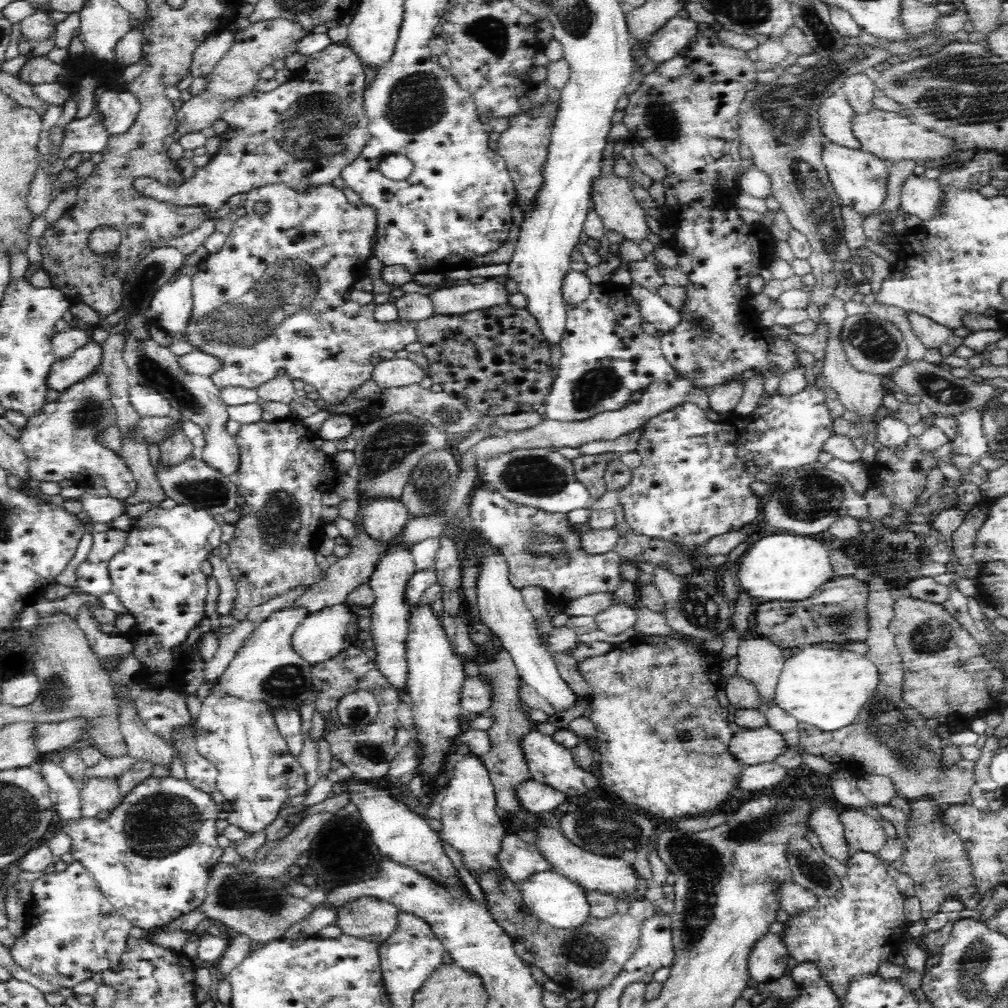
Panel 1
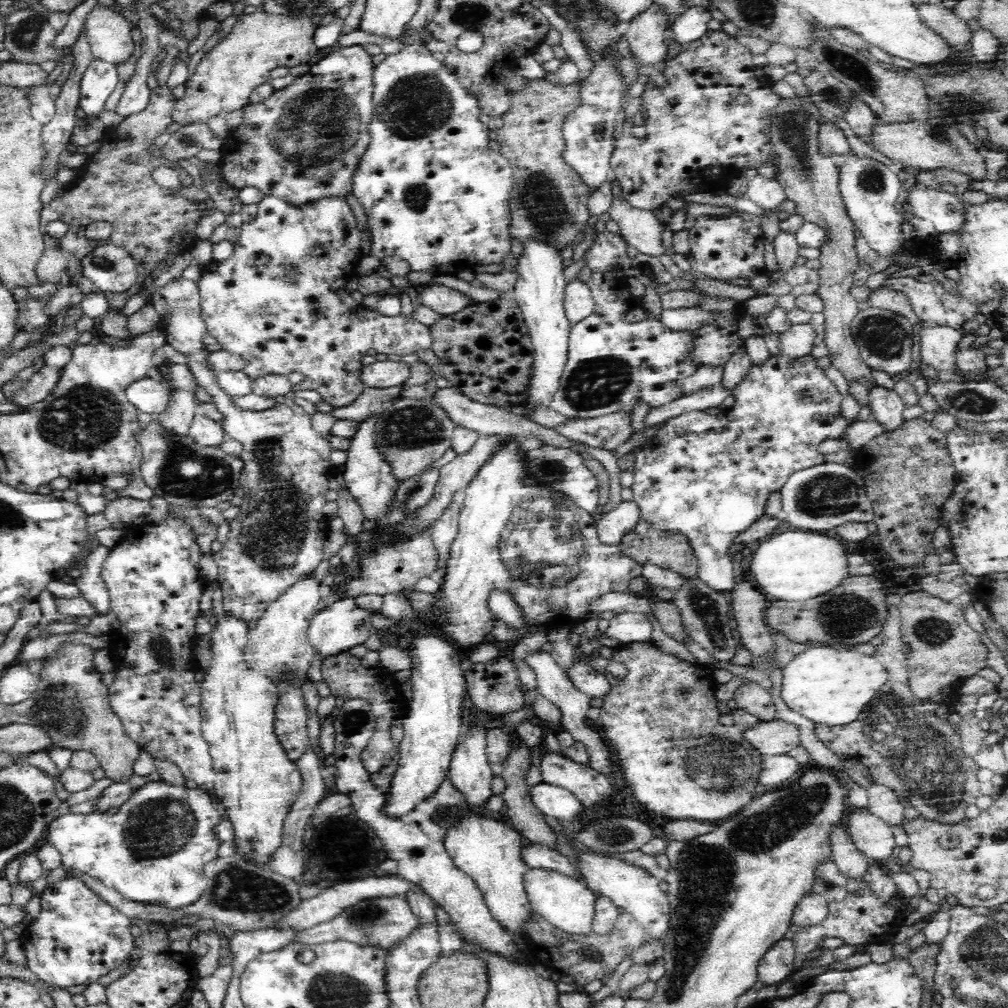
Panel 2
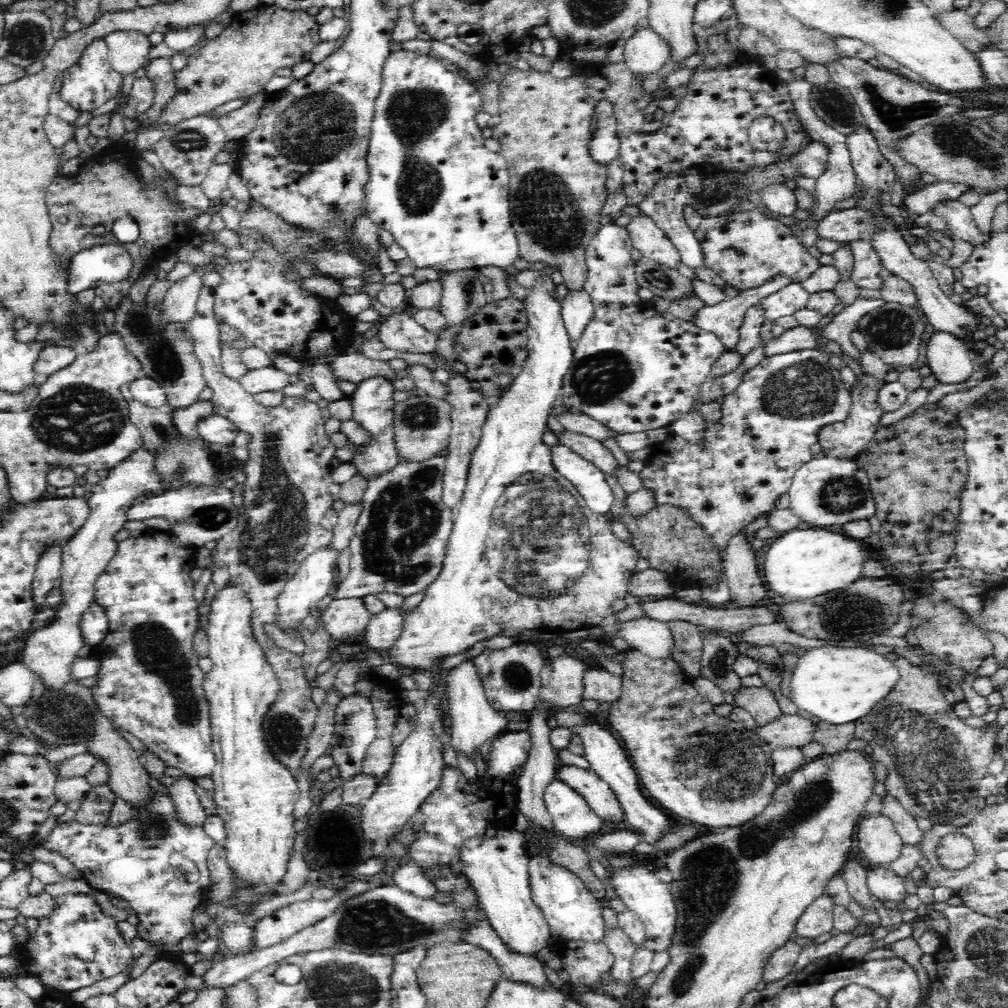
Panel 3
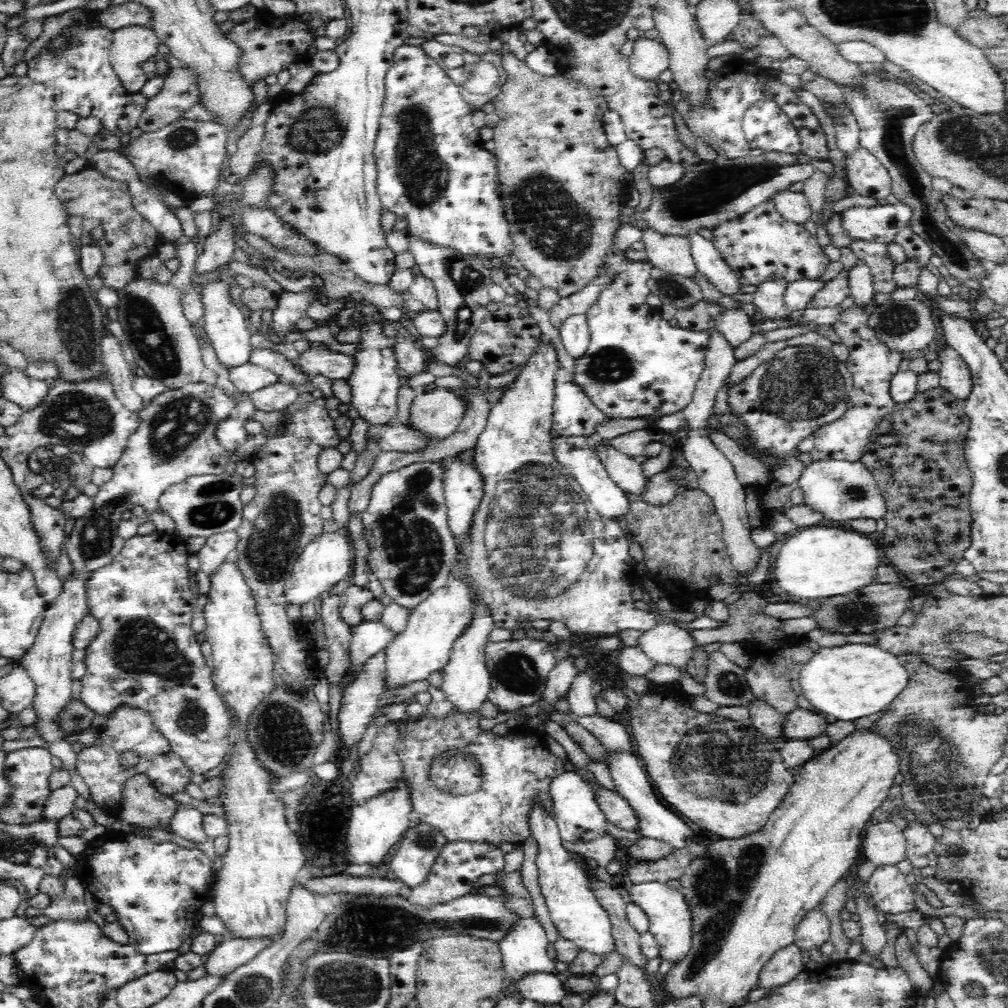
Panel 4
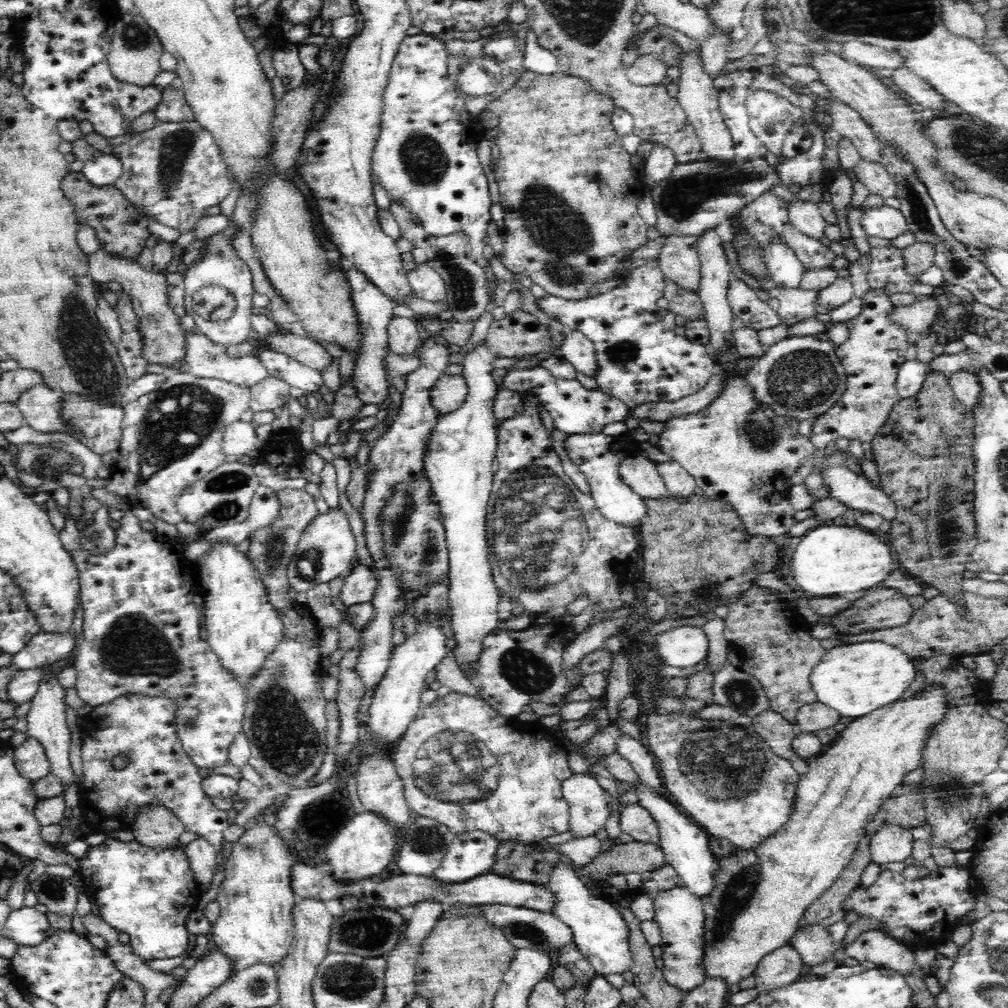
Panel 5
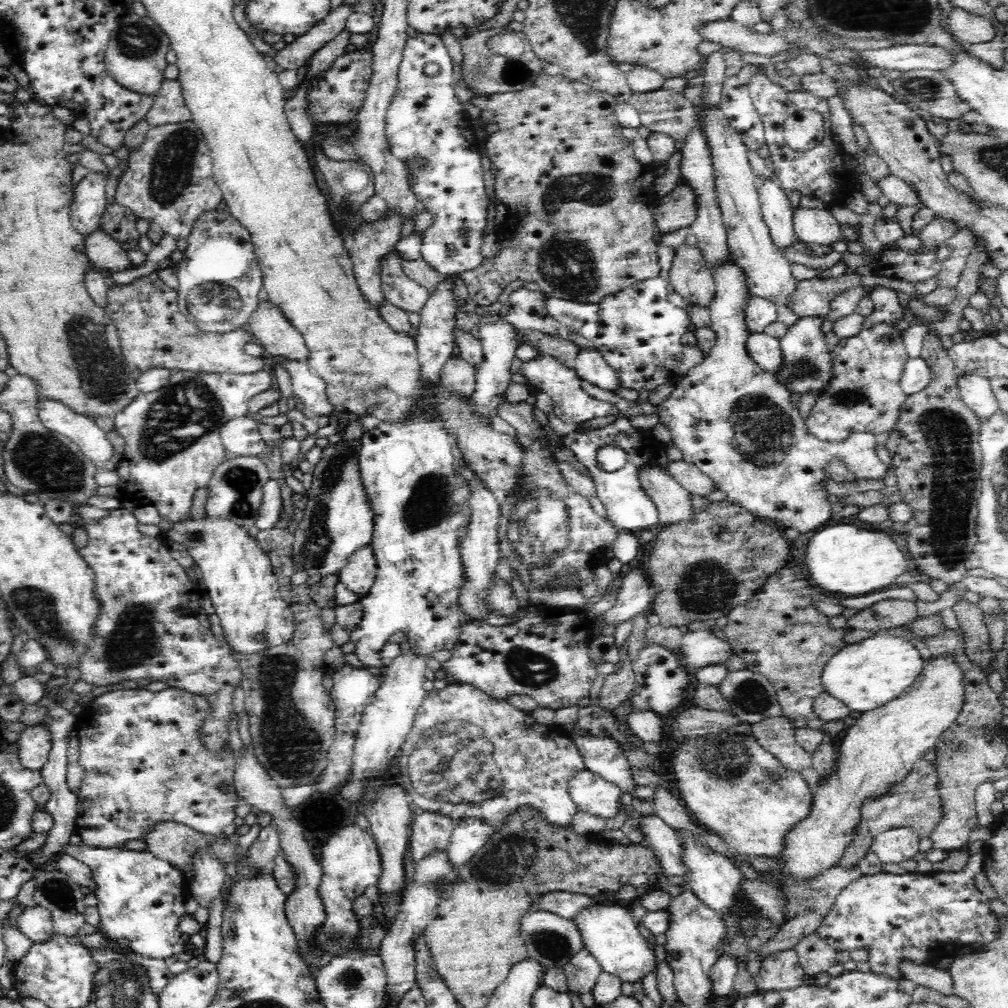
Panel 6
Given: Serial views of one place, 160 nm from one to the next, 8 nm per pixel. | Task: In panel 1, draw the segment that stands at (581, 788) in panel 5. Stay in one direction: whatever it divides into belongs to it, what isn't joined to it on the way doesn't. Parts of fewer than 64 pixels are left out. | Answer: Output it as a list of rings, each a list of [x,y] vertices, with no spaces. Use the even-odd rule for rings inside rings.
[[[533,778],[518,783],[513,794],[515,794],[517,804],[535,814],[552,812],[560,804],[564,804],[569,797],[566,793],[560,792],[547,784],[536,782]]]

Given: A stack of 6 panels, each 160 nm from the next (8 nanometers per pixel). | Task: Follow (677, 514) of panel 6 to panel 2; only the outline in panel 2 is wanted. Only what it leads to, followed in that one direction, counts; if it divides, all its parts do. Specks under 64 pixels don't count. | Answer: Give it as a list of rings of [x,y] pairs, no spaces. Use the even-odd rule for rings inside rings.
[[[450,386],[443,389],[436,388],[434,400],[449,414],[449,417],[456,426],[460,425],[460,427],[476,431],[480,436],[490,437],[492,435],[499,435],[514,437],[517,434],[522,434],[522,438],[532,436],[532,438],[540,440],[544,445],[570,448],[577,453],[584,452],[584,448],[588,448],[588,445],[570,440],[570,437],[566,437],[552,428],[542,426],[536,423],[536,421],[532,421],[532,419],[526,419],[526,417],[517,415],[509,410],[498,409],[492,405],[483,405],[481,402],[472,401],[466,395],[457,392],[454,388],[450,388]]]

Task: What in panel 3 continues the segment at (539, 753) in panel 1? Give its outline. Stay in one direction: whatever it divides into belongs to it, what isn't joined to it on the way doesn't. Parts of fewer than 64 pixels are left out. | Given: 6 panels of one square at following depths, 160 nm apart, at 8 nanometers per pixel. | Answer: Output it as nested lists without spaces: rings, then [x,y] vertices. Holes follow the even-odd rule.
[[[562,765],[555,771],[554,776],[555,780],[564,781],[571,789],[580,793],[600,818],[614,824],[624,820],[624,811],[618,797],[610,785],[594,771]]]

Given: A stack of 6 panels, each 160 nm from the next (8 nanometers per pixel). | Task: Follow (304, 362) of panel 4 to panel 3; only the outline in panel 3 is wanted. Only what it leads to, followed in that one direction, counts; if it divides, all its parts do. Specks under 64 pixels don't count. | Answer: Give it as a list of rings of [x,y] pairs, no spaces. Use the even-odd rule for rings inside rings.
[[[345,349],[341,354],[338,354],[338,358],[334,358],[333,371],[337,378],[356,384],[368,377],[377,376],[394,380],[396,374],[388,361],[366,358],[355,349]]]

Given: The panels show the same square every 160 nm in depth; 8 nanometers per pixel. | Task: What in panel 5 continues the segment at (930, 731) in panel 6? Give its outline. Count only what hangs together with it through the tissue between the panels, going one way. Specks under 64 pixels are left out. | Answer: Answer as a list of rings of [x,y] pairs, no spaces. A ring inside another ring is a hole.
[[[924,686],[915,696],[898,699],[885,708],[853,719],[820,755],[808,760],[808,774],[798,781],[791,812],[782,826],[754,847],[738,850],[736,856],[720,860],[720,866],[711,874],[711,891],[699,898],[706,913],[700,967],[707,979],[724,981],[730,993],[734,984],[756,972],[758,963],[767,954],[789,944],[808,906],[825,893],[848,866],[866,834],[866,825],[872,822],[881,804],[890,798],[896,787],[902,787],[904,776],[920,766],[923,744],[944,711],[943,690],[939,686]]]

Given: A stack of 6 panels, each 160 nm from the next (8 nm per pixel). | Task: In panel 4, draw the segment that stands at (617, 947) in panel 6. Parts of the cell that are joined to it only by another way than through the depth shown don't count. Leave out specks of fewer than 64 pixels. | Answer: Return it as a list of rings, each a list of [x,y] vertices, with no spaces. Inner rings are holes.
[[[532,804],[528,816],[530,833],[536,838],[539,846],[536,857],[538,880],[541,894],[544,895],[550,918],[556,926],[560,937],[574,942],[579,950],[590,950],[594,954],[610,954],[614,952],[614,935],[610,915],[604,910],[600,901],[590,889],[588,877],[580,867],[578,858],[572,851],[562,846],[562,837],[557,822],[550,818],[541,804]]]

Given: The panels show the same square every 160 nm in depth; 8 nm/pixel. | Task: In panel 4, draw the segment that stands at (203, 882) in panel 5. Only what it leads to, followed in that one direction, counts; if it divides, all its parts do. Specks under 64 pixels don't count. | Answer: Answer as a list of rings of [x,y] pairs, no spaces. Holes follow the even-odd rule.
[[[178,804],[178,810],[174,818],[170,820],[171,830],[178,837],[190,840],[190,842],[202,842],[209,844],[209,840],[203,829],[203,814],[192,805]]]

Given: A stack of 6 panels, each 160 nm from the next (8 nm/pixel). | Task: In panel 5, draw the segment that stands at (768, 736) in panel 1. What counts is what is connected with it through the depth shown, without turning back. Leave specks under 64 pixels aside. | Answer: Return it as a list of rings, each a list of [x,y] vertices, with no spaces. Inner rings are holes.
[[[815,700],[812,704],[798,709],[798,714],[795,715],[795,726],[798,732],[816,733],[817,730],[835,726],[839,720],[838,712]]]

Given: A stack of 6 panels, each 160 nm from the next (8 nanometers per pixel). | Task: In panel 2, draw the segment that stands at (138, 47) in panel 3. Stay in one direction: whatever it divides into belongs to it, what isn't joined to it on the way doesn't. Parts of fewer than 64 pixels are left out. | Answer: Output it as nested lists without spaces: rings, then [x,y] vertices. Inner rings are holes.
[[[96,6],[86,19],[85,26],[87,29],[87,41],[91,47],[91,54],[99,61],[112,64],[118,67],[118,64],[123,64],[128,58],[132,57],[136,44],[132,38],[132,30],[130,22],[123,14],[123,6],[116,7],[100,7]]]

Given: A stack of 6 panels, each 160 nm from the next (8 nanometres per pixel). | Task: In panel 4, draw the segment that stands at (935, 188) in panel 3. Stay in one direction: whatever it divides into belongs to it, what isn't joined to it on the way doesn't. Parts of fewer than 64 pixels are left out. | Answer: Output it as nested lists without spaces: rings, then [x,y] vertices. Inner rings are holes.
[[[903,202],[872,207],[855,206],[841,212],[842,227],[854,240],[890,244],[900,230],[909,226],[912,209]]]

